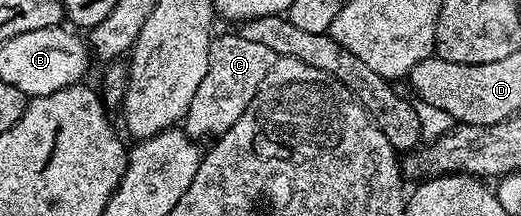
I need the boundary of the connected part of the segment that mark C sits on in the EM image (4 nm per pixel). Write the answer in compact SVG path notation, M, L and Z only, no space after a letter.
M238 34L216 35L211 41L205 78L201 78L201 86L197 86L197 94L193 94L193 102L185 117L188 137L218 138L228 132L253 102L265 74L269 74L269 66L273 66L275 59L277 53L269 46L261 46L261 42L245 42L245 38Z

